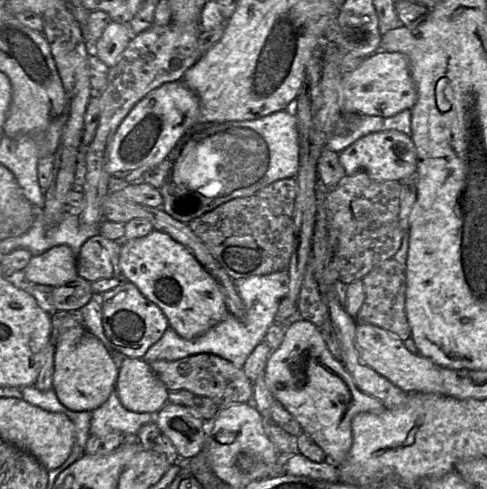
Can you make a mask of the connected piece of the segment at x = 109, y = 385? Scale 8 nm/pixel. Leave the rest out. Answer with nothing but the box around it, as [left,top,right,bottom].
[53,325,119,411]

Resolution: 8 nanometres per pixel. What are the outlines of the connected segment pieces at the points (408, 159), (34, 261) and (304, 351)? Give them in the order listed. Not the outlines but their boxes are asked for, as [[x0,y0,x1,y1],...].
[[338,130,417,182],[23,245,78,285],[264,319,385,465]]

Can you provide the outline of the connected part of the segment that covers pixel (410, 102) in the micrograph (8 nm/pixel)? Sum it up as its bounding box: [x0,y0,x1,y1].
[339,50,417,117]

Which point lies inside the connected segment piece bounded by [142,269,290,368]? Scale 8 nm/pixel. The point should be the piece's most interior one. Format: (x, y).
(234, 339)

